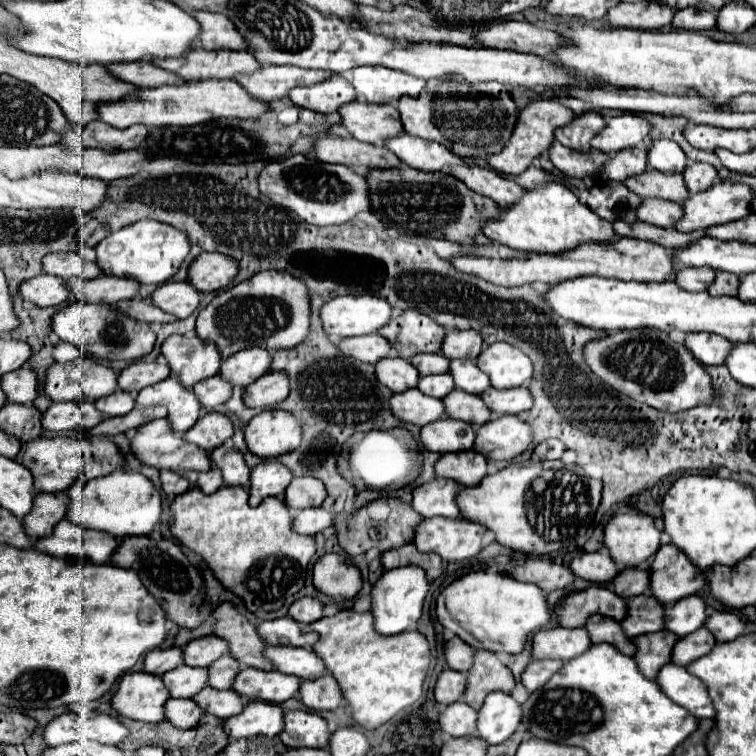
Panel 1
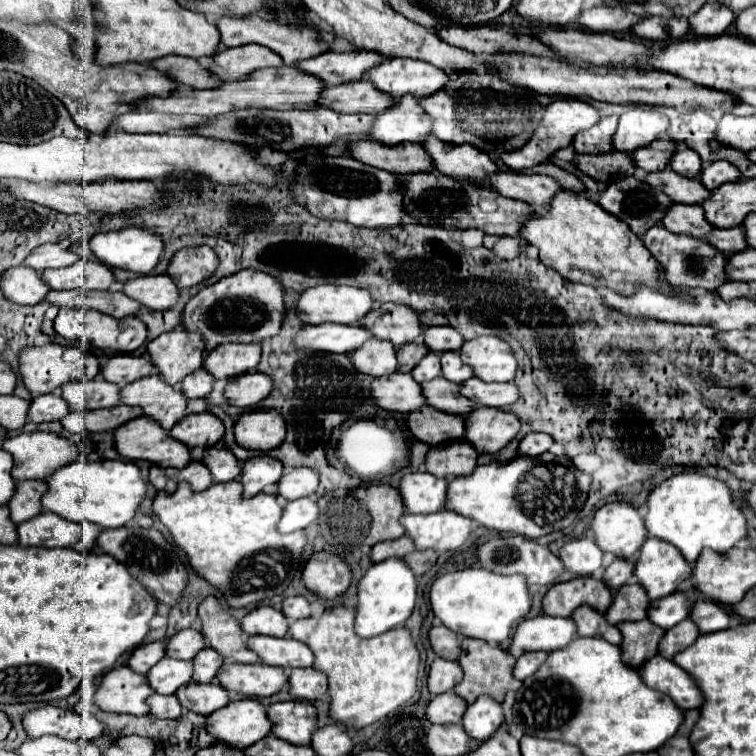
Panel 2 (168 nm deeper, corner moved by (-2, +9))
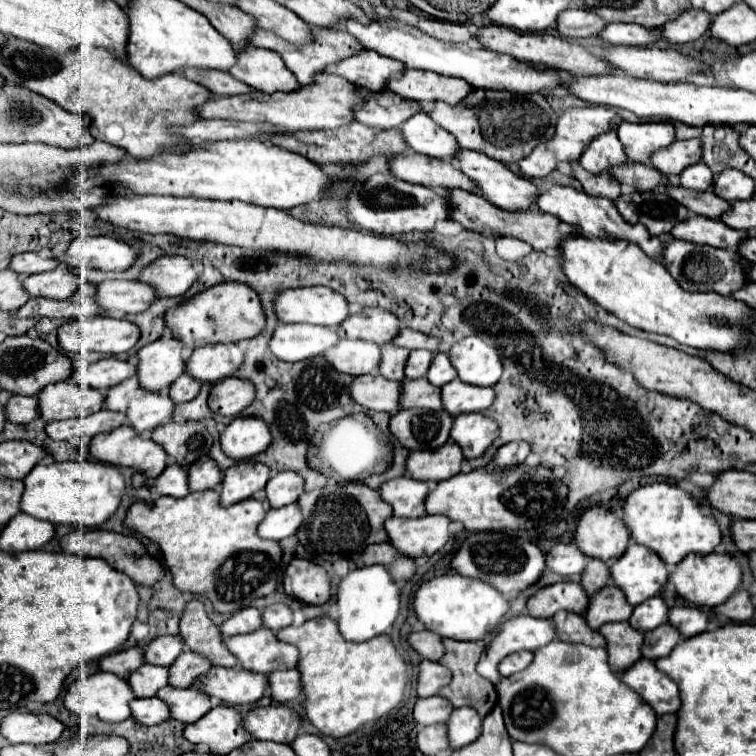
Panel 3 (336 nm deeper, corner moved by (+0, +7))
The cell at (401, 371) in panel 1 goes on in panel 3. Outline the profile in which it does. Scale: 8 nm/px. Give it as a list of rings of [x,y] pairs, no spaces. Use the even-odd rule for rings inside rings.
[[[344,339],[324,353],[324,359],[338,371],[352,377],[376,373],[380,367],[380,347],[368,341]]]

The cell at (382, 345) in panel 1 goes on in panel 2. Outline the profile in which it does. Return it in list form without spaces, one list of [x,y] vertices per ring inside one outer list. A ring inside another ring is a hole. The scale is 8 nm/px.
[[[304,325],[304,329],[294,337],[298,349],[316,349],[328,353],[352,353],[364,341],[370,339],[370,333],[362,325]]]

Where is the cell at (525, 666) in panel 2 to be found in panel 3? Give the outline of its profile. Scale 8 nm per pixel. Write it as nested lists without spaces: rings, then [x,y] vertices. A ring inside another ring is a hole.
[[[516,651],[516,653],[508,655],[504,659],[504,663],[500,663],[498,671],[500,671],[502,677],[510,677],[514,673],[520,673],[520,671],[524,671],[532,663],[532,657],[534,657],[532,651]]]

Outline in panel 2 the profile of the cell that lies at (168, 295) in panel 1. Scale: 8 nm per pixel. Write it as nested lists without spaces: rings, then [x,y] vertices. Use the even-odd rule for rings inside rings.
[[[144,275],[136,277],[126,283],[126,295],[136,299],[140,305],[154,309],[154,311],[164,311],[172,309],[178,303],[178,287],[168,275]]]

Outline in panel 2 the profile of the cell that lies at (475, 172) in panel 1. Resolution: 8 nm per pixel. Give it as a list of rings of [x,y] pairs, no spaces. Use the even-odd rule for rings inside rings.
[[[500,173],[496,191],[508,199],[524,201],[536,209],[550,211],[552,199],[566,189],[550,175],[522,175],[522,173]]]

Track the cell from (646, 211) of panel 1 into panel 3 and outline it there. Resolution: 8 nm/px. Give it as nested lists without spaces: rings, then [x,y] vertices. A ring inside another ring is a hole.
[[[694,215],[690,219],[684,219],[684,223],[676,223],[676,227],[672,227],[670,235],[676,239],[684,239],[684,241],[700,243],[700,245],[736,249],[738,243],[748,233],[730,229],[720,219],[708,219],[702,215]]]

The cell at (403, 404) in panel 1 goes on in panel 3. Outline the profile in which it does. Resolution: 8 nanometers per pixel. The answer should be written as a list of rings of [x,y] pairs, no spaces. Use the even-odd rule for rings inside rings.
[[[380,373],[376,375],[362,375],[354,379],[350,385],[350,395],[356,403],[370,411],[386,411],[394,415],[400,411],[400,395],[402,395],[402,381],[384,379]]]

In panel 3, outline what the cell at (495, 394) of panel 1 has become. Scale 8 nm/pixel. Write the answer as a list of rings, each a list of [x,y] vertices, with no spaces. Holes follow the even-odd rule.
[[[454,379],[452,383],[442,387],[442,399],[444,399],[444,409],[456,417],[458,413],[486,411],[494,403],[496,391],[494,387],[468,385],[462,383],[460,379]]]

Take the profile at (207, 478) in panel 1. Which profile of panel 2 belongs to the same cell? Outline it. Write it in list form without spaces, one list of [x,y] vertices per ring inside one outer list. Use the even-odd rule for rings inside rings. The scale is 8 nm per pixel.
[[[190,461],[186,467],[182,469],[166,469],[166,477],[168,479],[174,479],[174,481],[184,481],[190,485],[190,489],[194,491],[202,491],[202,489],[208,489],[212,485],[212,479],[210,479],[210,473],[206,471],[206,467],[198,461]]]

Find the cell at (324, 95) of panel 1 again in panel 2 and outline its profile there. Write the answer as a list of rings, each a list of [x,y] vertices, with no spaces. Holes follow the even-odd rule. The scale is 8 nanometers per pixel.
[[[368,79],[326,87],[320,101],[324,107],[338,113],[378,113],[394,103],[386,93],[380,93]]]

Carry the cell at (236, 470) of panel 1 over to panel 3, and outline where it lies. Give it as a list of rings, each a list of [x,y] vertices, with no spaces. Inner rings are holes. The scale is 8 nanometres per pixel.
[[[206,457],[204,461],[192,463],[192,467],[188,469],[188,485],[190,485],[190,491],[216,489],[216,487],[220,487],[222,479],[224,479],[222,469],[210,457]]]

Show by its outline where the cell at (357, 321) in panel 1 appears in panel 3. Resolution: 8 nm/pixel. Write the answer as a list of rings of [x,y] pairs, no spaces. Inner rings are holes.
[[[330,287],[286,289],[276,297],[274,305],[282,323],[340,325],[350,315],[346,297]]]

